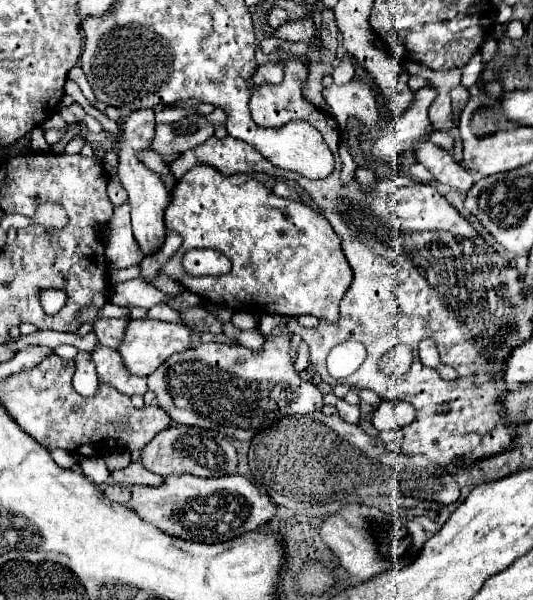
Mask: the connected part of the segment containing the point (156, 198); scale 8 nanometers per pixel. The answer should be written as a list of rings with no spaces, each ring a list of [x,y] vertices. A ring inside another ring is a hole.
[[[133,110],[121,124],[119,134],[119,168],[117,176],[121,186],[129,194],[131,204],[131,222],[133,222],[133,236],[139,242],[145,254],[153,254],[163,246],[165,230],[163,230],[163,214],[169,204],[169,190],[163,178],[157,172],[151,172],[141,160],[139,154],[151,150],[151,140],[155,136],[155,114],[153,110]]]

